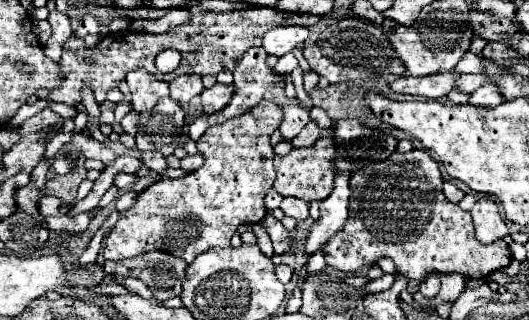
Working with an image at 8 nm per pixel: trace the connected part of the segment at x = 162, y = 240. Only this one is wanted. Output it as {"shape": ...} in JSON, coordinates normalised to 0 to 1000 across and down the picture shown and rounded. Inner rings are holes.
{"shape":[[[493,316],[474,347],[429,372],[418,391],[403,391],[388,409],[388,422],[376,428],[372,459],[388,484],[388,509],[380,528],[357,541],[342,559],[301,559],[274,597],[267,597],[263,628],[229,666],[221,703],[202,728],[198,741],[198,809],[240,809],[255,803],[289,778],[312,778],[353,822],[365,822],[365,809],[399,772],[433,772],[433,753],[452,703],[459,697],[490,697],[501,678],[501,641],[497,616],[505,591],[516,584],[520,528],[516,528],[516,466],[509,447],[509,428],[516,409],[524,409],[531,384],[531,334],[512,316]]]}

